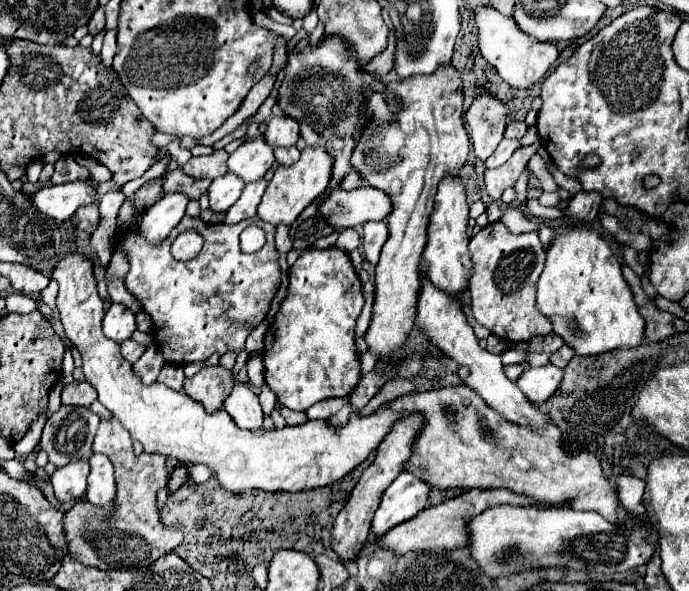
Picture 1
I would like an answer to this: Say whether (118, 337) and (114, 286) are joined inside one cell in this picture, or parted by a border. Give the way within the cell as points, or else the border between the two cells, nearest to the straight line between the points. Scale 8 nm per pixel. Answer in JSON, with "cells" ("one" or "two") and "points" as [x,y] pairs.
{"cells":"two","points":[[112,303],[126,305],[129,309],[131,309],[132,312],[134,312],[134,314],[136,314]]}

